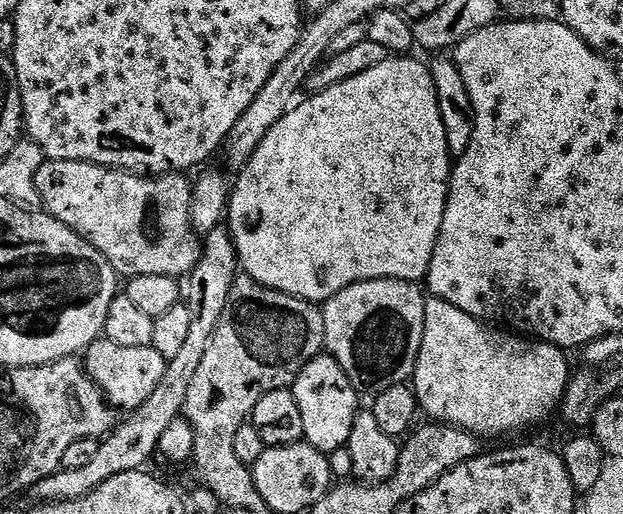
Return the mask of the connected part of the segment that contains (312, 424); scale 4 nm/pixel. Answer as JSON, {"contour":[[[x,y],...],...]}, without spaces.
{"contour":[[[320,355],[308,361],[299,372],[293,392],[297,399],[297,411],[301,413],[303,424],[303,441],[318,453],[334,455],[346,446],[351,434],[351,422],[357,416],[355,409],[356,394],[347,384],[343,369],[329,355]]]}

